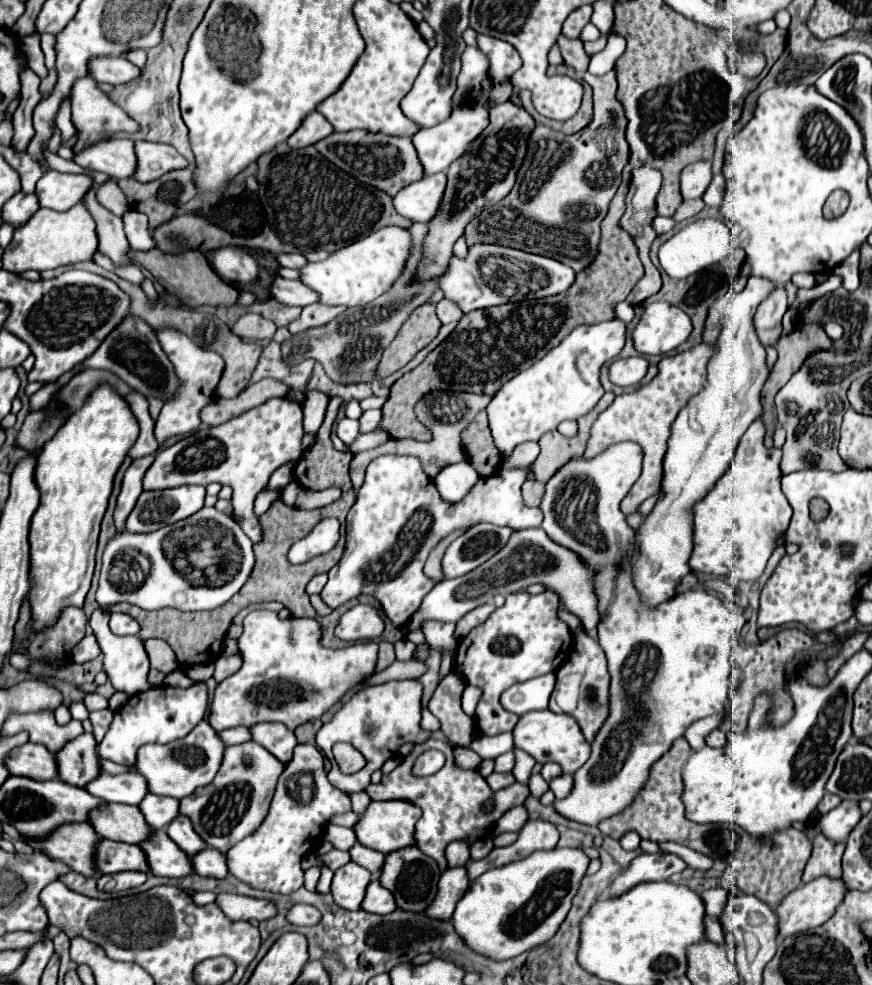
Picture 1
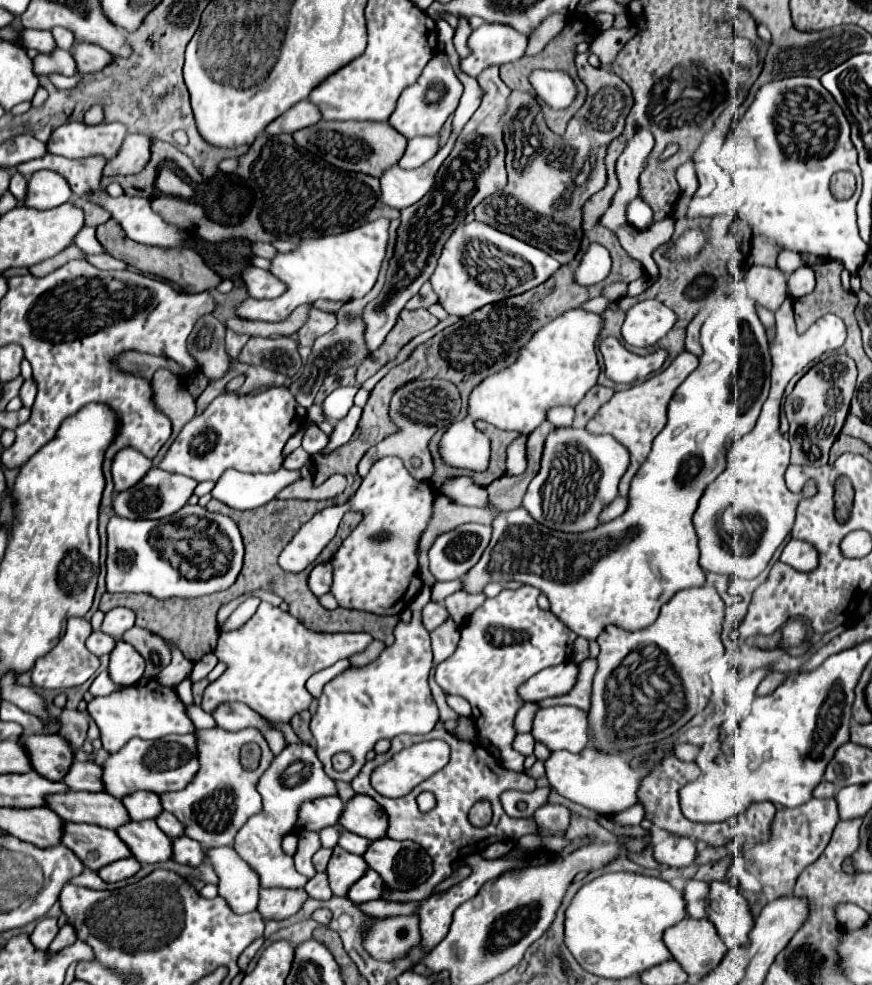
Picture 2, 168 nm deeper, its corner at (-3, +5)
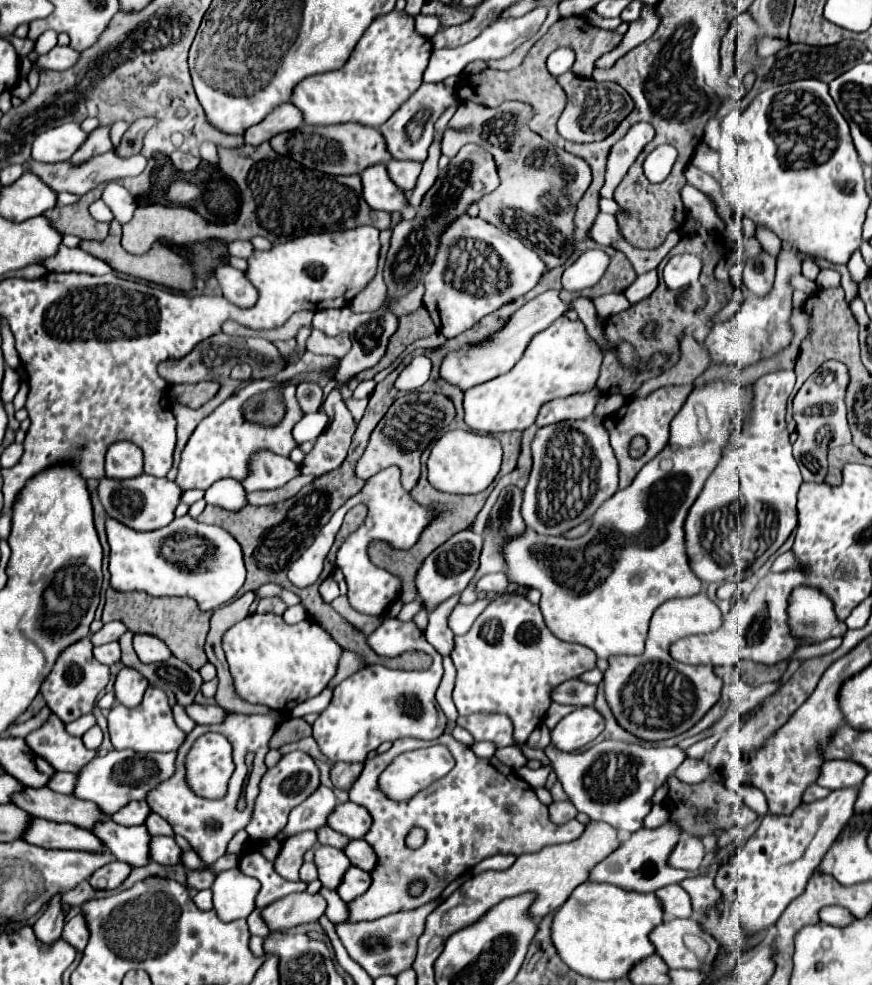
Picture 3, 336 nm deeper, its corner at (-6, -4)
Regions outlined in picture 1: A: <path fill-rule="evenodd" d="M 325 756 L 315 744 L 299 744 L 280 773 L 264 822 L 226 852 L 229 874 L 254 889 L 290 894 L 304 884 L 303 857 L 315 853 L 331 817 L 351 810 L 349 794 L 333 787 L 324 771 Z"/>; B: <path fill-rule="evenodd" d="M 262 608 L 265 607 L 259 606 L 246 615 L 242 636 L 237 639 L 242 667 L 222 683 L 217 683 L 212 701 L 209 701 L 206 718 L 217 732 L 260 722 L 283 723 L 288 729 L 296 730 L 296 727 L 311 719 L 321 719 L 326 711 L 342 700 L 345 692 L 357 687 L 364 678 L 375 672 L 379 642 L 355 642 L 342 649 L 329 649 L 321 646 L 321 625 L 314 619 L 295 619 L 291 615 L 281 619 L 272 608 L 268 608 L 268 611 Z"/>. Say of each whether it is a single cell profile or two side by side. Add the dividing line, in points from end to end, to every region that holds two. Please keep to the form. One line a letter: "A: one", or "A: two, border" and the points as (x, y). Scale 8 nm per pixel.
A: one
B: one

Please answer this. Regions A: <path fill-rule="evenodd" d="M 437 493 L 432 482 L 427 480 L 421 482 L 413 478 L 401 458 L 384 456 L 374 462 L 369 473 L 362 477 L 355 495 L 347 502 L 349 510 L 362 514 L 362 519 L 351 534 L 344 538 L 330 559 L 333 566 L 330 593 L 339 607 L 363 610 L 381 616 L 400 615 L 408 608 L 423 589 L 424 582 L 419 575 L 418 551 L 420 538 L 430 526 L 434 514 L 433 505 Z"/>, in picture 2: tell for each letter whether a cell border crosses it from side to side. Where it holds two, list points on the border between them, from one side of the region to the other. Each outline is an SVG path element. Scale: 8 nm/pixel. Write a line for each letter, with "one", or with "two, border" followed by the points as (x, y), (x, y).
A: one

